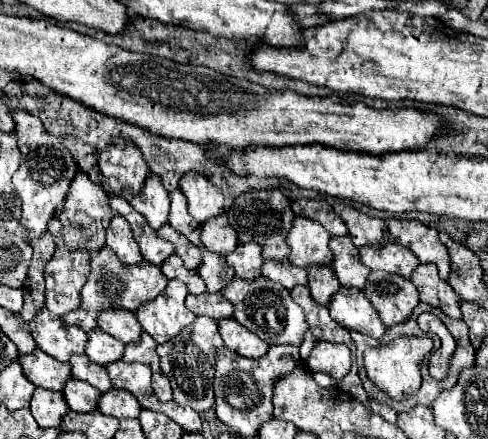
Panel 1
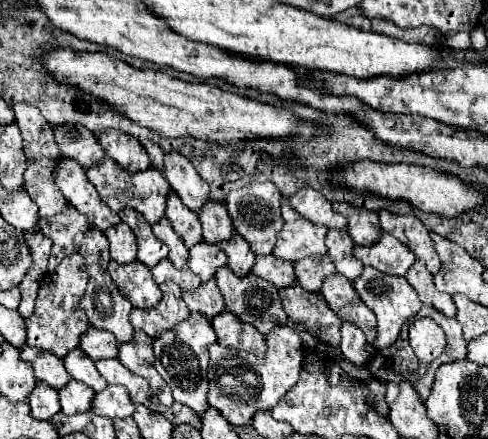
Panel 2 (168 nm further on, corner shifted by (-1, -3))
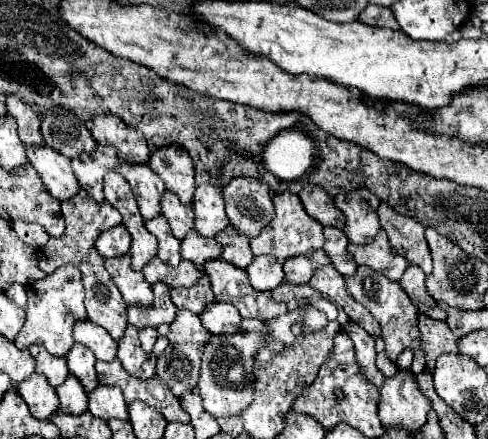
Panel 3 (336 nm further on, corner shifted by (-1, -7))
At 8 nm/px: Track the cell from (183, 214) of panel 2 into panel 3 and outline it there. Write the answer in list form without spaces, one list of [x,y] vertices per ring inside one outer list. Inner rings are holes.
[[[165,191],[161,197],[161,213],[167,217],[171,233],[177,239],[185,239],[187,233],[193,229],[193,207],[183,205],[171,191]]]

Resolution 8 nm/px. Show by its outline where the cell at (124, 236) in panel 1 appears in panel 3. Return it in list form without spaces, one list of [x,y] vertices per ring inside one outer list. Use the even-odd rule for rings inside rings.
[[[117,225],[117,227],[111,227],[111,229],[103,231],[95,241],[95,249],[103,257],[127,255],[129,247],[131,247],[131,235],[123,225]]]

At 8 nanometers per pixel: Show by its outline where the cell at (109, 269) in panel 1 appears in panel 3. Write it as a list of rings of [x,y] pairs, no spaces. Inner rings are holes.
[[[121,255],[115,259],[105,259],[105,269],[113,277],[115,285],[119,287],[127,305],[151,305],[153,303],[153,289],[145,281],[145,277],[131,269],[129,255]]]

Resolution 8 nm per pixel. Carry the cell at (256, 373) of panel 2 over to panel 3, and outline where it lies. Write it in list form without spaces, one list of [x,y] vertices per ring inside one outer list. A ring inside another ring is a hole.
[[[293,309],[287,315],[281,315],[279,319],[271,319],[271,321],[259,321],[259,319],[243,319],[241,321],[241,329],[235,335],[229,337],[221,337],[221,335],[211,335],[209,343],[205,345],[203,351],[203,363],[201,363],[201,377],[199,377],[199,395],[203,397],[203,407],[209,415],[213,415],[215,419],[221,417],[235,417],[241,415],[253,399],[253,379],[251,379],[251,371],[255,365],[255,351],[259,347],[263,347],[263,339],[267,339],[267,335],[271,335],[271,339],[281,341],[281,343],[293,343],[295,335],[291,333],[291,325],[295,321],[305,321],[310,333],[323,329],[328,323],[326,315],[317,309]],[[235,377],[241,377],[241,383],[237,383]]]

